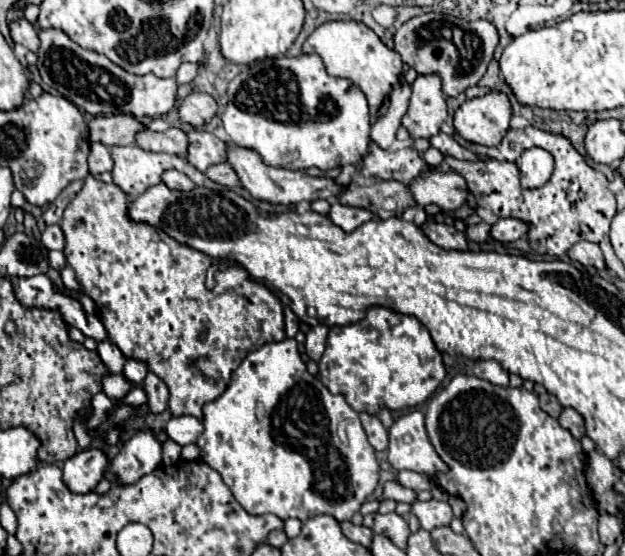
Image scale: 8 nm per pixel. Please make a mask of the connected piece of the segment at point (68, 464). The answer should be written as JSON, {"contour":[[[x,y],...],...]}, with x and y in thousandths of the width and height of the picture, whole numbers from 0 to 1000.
{"contour":[[[144,806],[118,817],[102,831],[102,867],[122,888],[138,888],[154,878],[173,842],[173,824],[163,809]]]}

